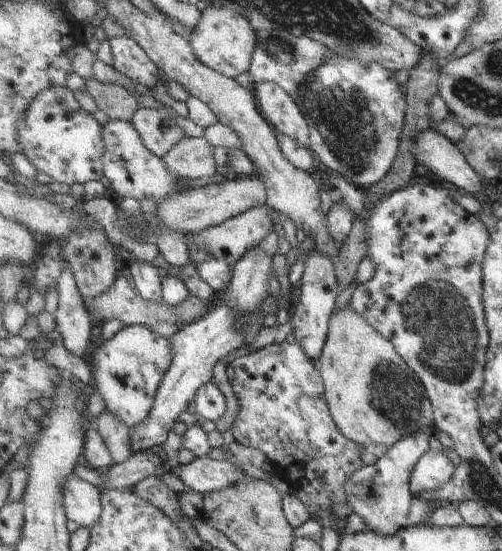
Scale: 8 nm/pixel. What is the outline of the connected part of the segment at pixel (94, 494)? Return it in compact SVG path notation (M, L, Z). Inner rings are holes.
M70 475L62 487L67 516L78 526L92 527L103 512L101 490L78 475Z

